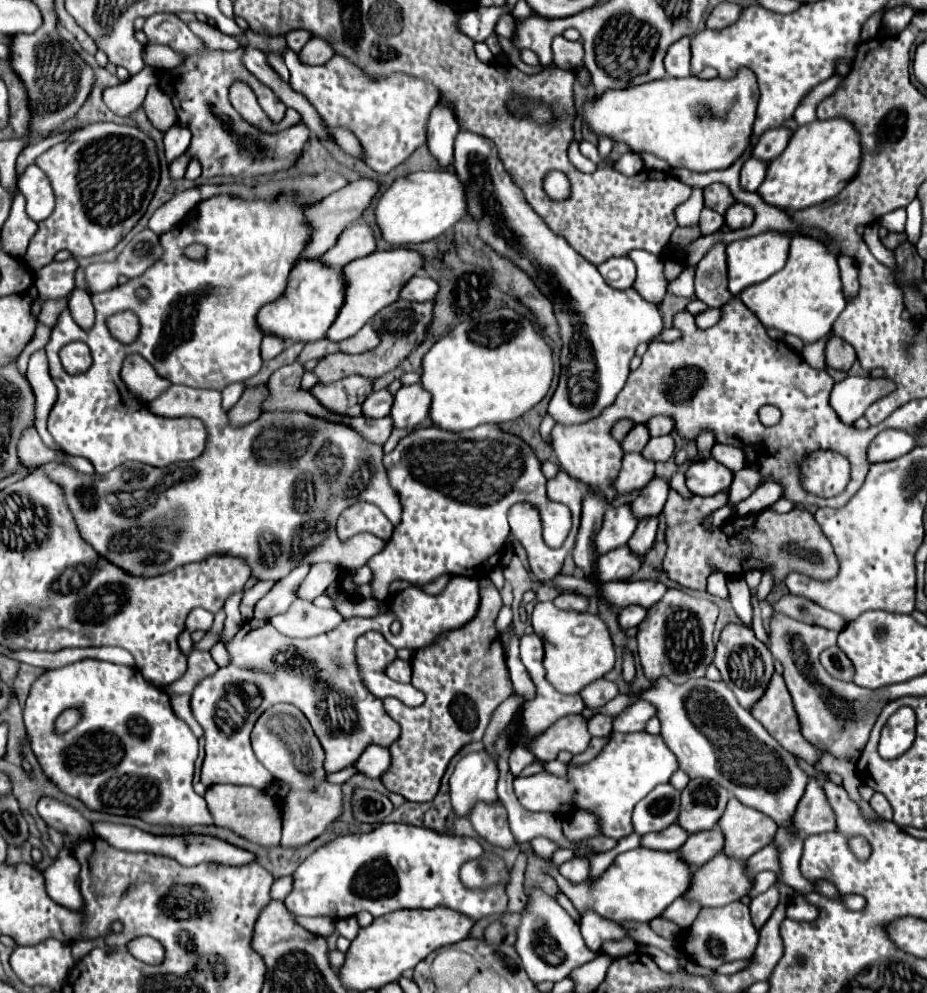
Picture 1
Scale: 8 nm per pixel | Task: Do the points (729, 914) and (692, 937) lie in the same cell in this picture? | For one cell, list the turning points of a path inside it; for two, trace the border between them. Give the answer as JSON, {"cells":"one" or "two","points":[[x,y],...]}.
{"cells":"one","points":[[711,925]]}

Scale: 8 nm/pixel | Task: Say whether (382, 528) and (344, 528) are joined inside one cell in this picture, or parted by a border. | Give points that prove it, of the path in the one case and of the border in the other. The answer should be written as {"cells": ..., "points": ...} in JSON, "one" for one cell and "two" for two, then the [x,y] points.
{"cells":"one","points":[[362,526]]}

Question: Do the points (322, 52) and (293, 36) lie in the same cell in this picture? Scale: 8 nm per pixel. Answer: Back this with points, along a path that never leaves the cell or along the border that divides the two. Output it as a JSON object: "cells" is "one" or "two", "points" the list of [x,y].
{"cells":"two","points":[[298,53],[302,50],[302,47],[305,47],[305,44],[313,36]]}

